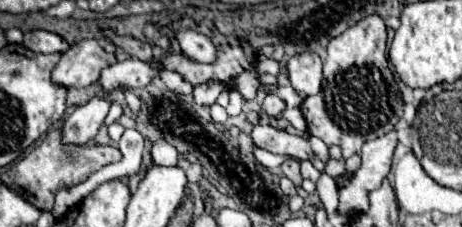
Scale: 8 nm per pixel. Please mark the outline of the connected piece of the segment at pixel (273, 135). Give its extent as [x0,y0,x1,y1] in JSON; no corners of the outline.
[251,125,313,159]

